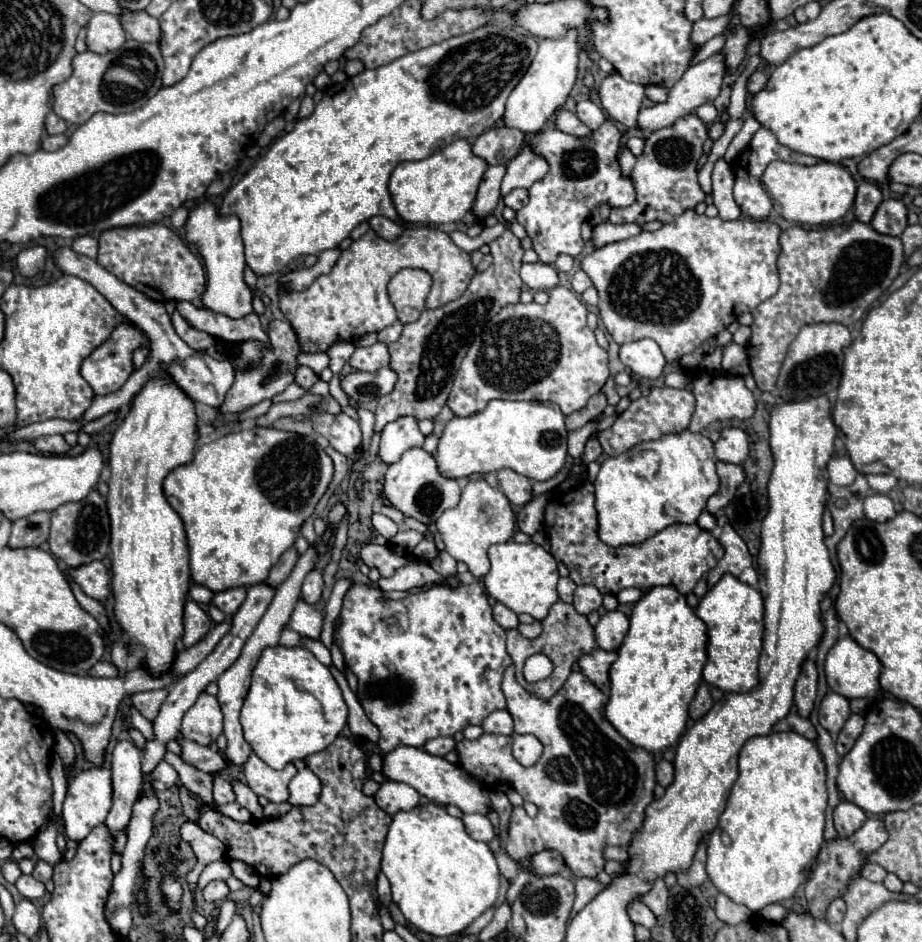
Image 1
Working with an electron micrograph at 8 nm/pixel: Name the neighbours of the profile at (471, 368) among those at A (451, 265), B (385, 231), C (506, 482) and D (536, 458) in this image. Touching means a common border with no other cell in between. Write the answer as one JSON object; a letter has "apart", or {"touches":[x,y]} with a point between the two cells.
{"A":"apart","B":"apart","C":"apart","D":{"touches":[514,400]}}

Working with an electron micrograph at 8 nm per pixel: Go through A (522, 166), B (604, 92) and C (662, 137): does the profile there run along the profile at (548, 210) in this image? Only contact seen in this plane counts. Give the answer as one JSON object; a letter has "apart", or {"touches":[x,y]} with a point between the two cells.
{"A":{"touches":[544,159]},"B":{"touches":[616,123]},"C":{"touches":[634,193]}}

